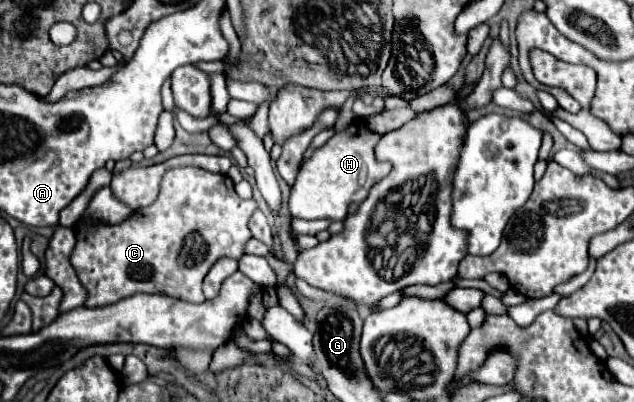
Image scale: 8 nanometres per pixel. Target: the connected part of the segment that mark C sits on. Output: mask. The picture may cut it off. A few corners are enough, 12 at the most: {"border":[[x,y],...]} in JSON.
{"border":[[164,175],[118,225],[80,219],[86,307],[134,293],[202,303],[258,205],[228,175]]}

